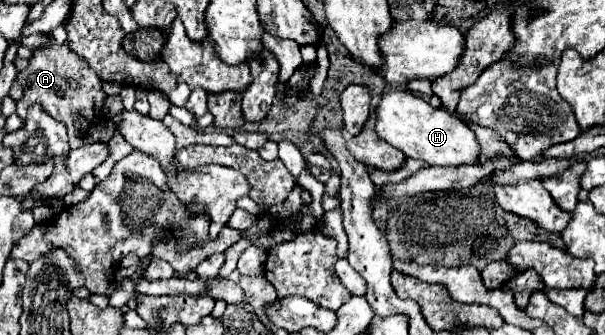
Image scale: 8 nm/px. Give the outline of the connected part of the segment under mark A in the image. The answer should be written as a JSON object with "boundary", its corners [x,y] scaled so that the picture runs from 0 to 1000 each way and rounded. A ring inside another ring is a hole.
{"boundary":[[[79,104],[79,134],[69,146],[60,146],[50,170],[50,194],[30,218],[26,242],[36,260],[36,296],[26,301],[26,343],[40,361],[46,319],[63,307],[69,313],[69,325],[76,325],[76,337],[83,337],[83,349],[89,349],[93,361],[102,361],[112,379],[112,409],[116,409],[116,439],[136,439],[145,433],[145,385],[159,367],[169,361],[172,349],[172,301],[175,301],[175,278],[169,266],[169,236],[142,194],[142,182],[136,182],[129,170],[129,158],[122,158],[116,146],[116,128],[102,128],[96,134],[93,116],[86,104]],[[126,242],[126,260],[119,260],[116,248]]]}

